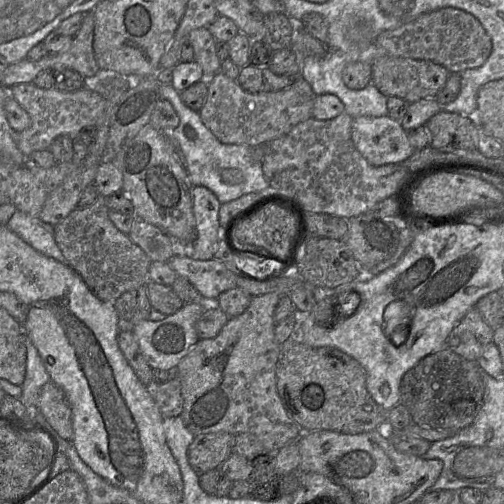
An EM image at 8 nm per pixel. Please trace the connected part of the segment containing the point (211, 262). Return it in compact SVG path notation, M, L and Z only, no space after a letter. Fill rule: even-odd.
M177 254L167 263L178 276L186 278L210 304L215 304L222 292L237 287L237 274L234 270L215 258L196 260Z

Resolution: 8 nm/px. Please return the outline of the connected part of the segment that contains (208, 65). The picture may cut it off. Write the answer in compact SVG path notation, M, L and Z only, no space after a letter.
M207 27L192 30L188 40L193 46L194 61L203 70L205 78L212 77L220 72L221 60L215 52L215 38L208 31Z

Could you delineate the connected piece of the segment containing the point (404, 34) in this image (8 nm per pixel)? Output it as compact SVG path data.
M442 8L424 13L396 29L381 32L374 41L376 54L429 60L445 67L450 73L481 66L492 52L492 41L480 22L471 14Z

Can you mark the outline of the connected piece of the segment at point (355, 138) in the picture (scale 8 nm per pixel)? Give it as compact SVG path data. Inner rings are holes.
M360 116L353 119L352 141L360 154L374 166L397 163L409 158L415 149L408 139L408 132L400 122L390 116Z

